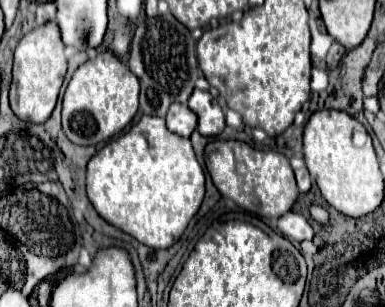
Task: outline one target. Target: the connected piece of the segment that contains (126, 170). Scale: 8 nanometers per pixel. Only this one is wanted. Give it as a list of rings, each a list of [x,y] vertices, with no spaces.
[[[141,116],[137,124],[133,124],[125,134],[111,140],[103,150],[99,150],[87,164],[87,198],[97,210],[97,214],[133,236],[141,244],[149,248],[169,248],[173,246],[181,234],[185,232],[189,220],[201,206],[205,194],[205,176],[195,158],[193,146],[187,138],[179,138],[165,128],[163,118]]]

